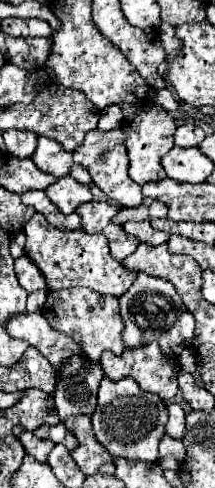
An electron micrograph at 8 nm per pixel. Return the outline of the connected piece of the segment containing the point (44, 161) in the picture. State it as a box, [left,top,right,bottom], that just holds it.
[32,137,92,183]

